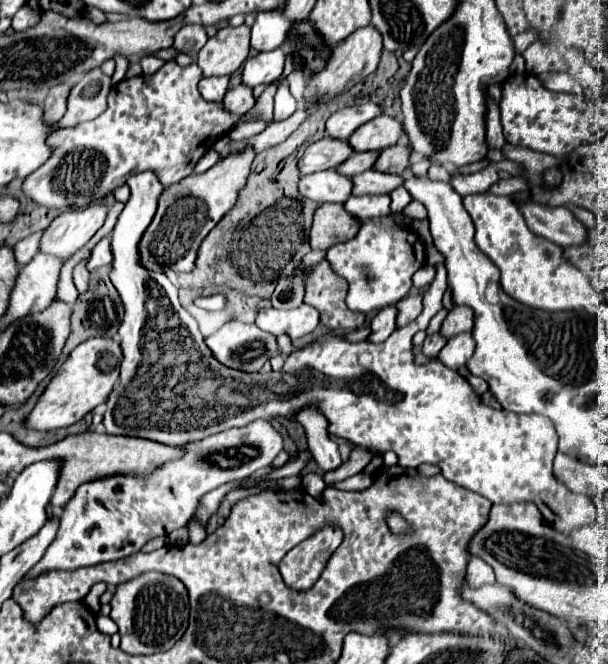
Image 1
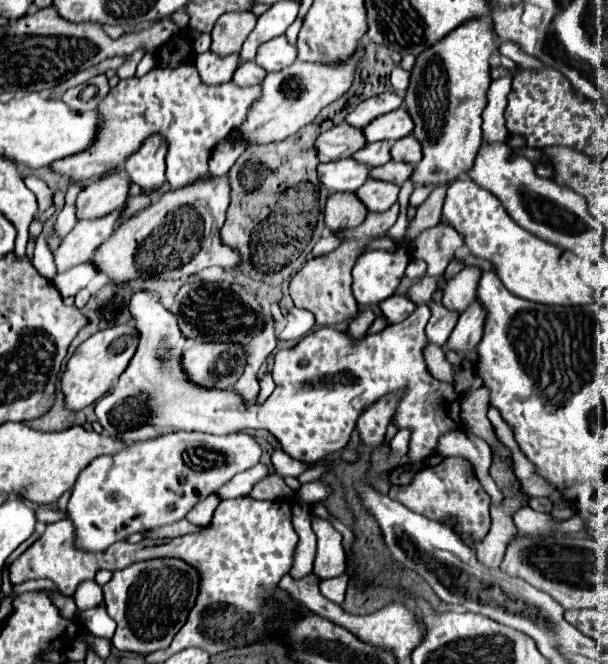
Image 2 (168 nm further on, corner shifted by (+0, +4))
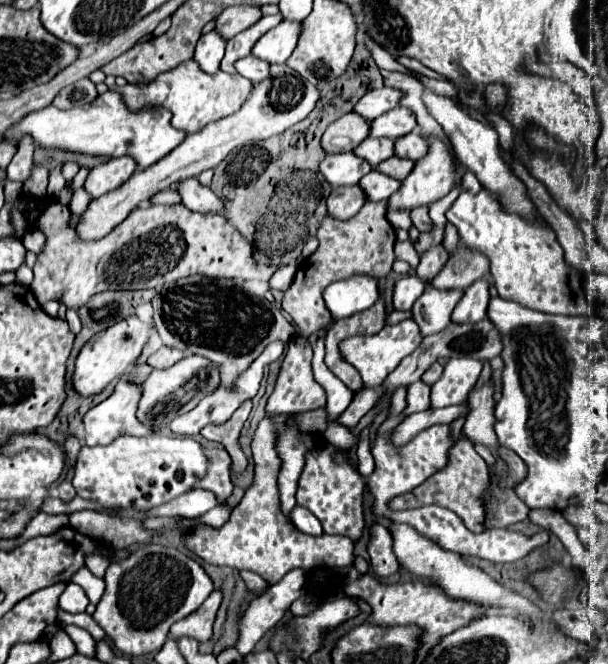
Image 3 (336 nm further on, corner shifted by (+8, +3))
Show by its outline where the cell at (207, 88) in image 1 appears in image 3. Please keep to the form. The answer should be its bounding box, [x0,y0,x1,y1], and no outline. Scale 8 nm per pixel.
[194,31,226,73]

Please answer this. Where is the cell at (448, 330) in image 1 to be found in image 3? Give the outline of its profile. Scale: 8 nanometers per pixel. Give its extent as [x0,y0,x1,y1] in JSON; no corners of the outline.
[432,247,490,289]

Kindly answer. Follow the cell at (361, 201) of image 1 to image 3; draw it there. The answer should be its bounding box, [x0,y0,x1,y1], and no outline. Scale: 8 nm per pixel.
[358,171,400,201]

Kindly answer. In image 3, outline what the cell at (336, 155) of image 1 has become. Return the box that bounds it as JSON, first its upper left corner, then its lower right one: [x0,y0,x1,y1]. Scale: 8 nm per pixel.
[322,113,370,153]

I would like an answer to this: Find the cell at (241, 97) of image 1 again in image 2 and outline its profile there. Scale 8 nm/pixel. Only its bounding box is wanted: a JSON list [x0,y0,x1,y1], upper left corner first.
[234,62,266,86]

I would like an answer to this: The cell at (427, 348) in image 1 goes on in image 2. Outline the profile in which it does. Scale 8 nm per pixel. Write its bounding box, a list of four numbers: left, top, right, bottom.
[426,300,458,346]

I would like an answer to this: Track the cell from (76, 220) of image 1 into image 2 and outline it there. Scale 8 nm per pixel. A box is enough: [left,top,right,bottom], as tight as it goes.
[76,172,130,220]

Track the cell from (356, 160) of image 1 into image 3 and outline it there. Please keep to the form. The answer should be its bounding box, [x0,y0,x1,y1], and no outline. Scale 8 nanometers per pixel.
[354,137,394,167]

